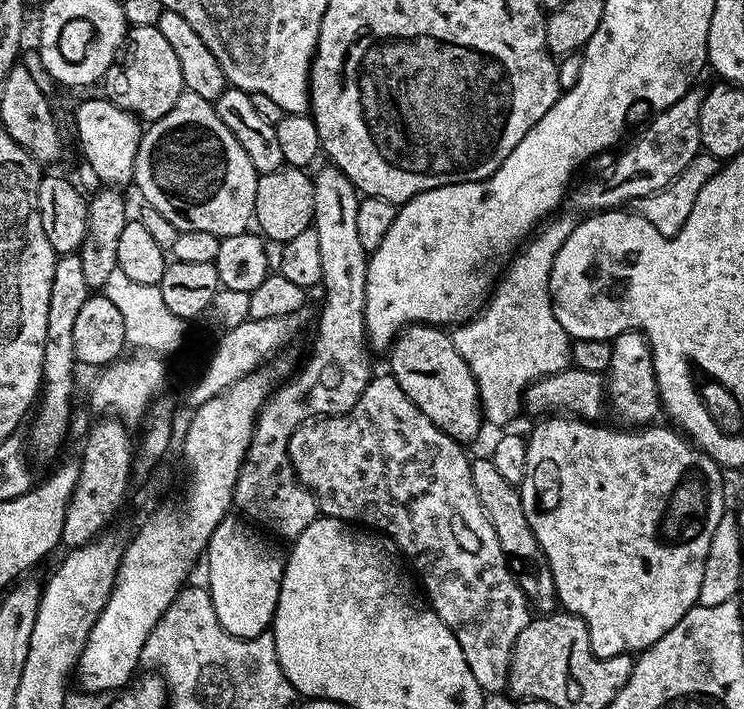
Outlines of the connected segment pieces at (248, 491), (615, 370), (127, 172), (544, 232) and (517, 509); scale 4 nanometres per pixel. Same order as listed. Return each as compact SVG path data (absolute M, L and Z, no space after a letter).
M327 167L315 173L312 182L314 227L322 245L322 288L328 291L320 321L316 324L316 337L312 340L308 361L289 378L288 384L281 388L279 385L273 391L257 414L252 441L232 495L235 511L273 537L295 538L318 515L316 497L296 479L288 457L288 443L294 430L317 418L341 416L350 411L374 375L372 360L368 357L370 345L364 330L369 253L364 251L358 238L361 197L342 170Z
M639 330L623 332L612 340L610 366L606 373L606 404L624 426L648 426L661 411L658 382L654 374L652 347Z
M107 98L84 100L76 108L76 140L80 143L80 152L92 172L108 186L124 186L132 180L134 162L138 154L142 124L137 117L118 107Z
M572 212L566 213L565 216L560 215L555 215L548 222L550 224L545 223L511 257L512 265L505 270L501 280L499 277L495 281L484 307L471 320L451 329L450 335L458 354L466 358L466 366L470 366L470 374L474 374L474 382L478 386L480 395L480 411L487 423L488 420L492 424L510 423L516 415L521 415L524 392L534 381L540 380L543 376L564 372L573 363L574 341L566 334L566 330L562 330L562 322L558 322L554 314L552 296L548 292L550 270L554 270L554 258L558 258L558 250L562 250L562 242L566 242L566 238L574 234L578 223L578 216Z
M492 458L473 459L471 466L472 481L474 490L478 494L478 502L482 502L490 526L494 526L494 534L498 534L498 542L502 546L504 557L508 559L508 568L512 572L512 577L518 582L522 594L537 613L551 614L557 611L554 574L550 570L550 562L538 538L534 538L534 530L530 530L530 522L526 522L526 510L522 510L519 487L502 478Z

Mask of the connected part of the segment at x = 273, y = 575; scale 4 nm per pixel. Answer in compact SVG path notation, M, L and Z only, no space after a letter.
M229 514L214 530L208 539L206 561L208 560L208 581L206 587L214 602L214 614L218 614L218 622L222 630L234 634L234 638L258 638L263 632L269 631L272 620L276 616L278 594L282 590L282 574L284 573L283 551L279 552L273 541L259 527L253 526L247 519L236 514Z

